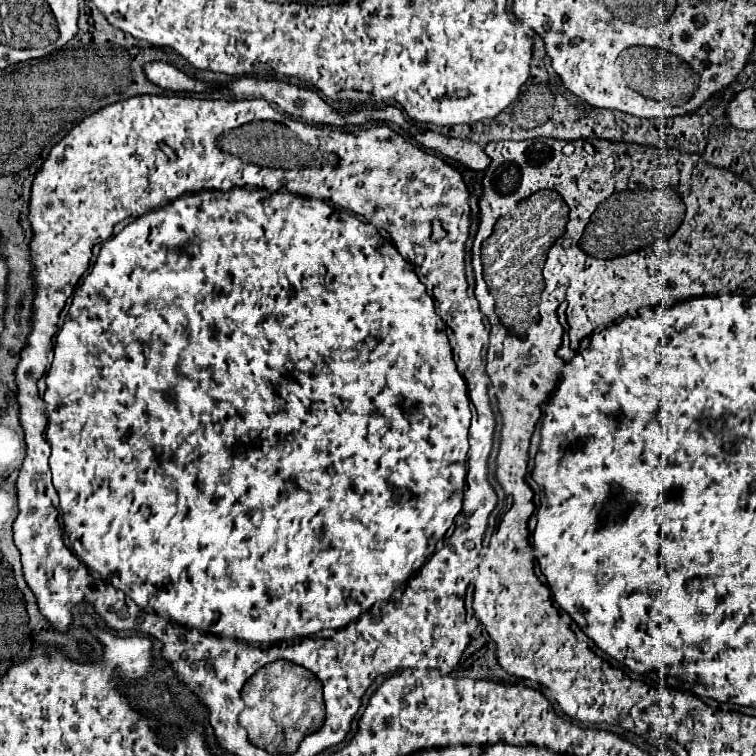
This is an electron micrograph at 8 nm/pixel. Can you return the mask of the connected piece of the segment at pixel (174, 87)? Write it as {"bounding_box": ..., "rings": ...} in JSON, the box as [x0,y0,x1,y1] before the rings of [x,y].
{"bounding_box":[144,61,196,91],"rings":[[[164,61],[146,63],[144,73],[154,85],[168,91],[194,91],[194,85],[196,85],[196,79],[188,77],[186,73],[178,71],[174,65]]]}

